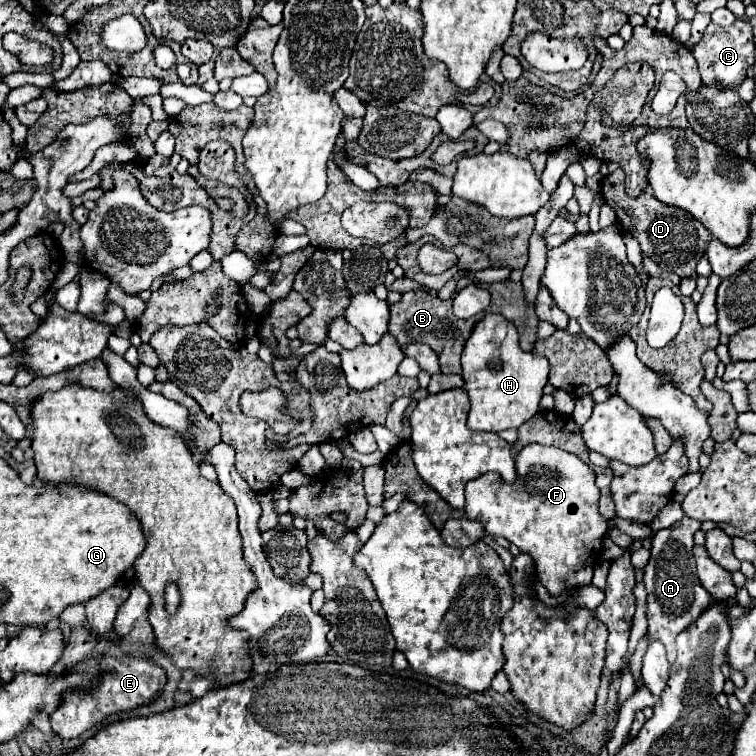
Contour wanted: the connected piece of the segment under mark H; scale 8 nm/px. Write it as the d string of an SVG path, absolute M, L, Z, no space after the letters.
M486 314L464 346L462 378L470 398L470 430L500 432L522 426L538 412L542 388L548 382L548 360L520 348L518 332L510 320L500 314Z

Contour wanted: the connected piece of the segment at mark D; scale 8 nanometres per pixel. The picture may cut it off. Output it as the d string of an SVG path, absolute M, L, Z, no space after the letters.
M622 168L606 176L606 180L602 180L602 196L614 208L618 228L630 232L640 242L644 256L650 256L662 270L674 272L680 278L696 276L696 264L704 256L706 246L712 240L712 234L702 226L702 222L690 218L690 214L680 208L658 202L650 192L644 192L638 200L628 200L625 192L625 173Z

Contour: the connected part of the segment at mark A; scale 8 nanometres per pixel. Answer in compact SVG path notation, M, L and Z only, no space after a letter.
M682 518L680 522L658 530L652 538L652 556L644 568L644 586L648 592L646 598L646 616L648 616L648 632L646 638L648 642L662 642L666 648L668 662L674 664L676 660L676 648L674 640L676 636L690 628L700 614L704 614L712 606L710 594L702 588L698 582L698 576L694 574L694 556L690 554L694 546L694 534L700 528L698 520L692 518Z

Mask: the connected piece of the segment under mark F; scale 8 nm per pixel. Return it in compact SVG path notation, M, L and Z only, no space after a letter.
M528 444L522 448L516 454L516 468L518 480L514 484L504 484L496 474L484 474L468 482L465 486L466 516L471 520L480 520L490 536L504 536L510 544L518 546L520 552L530 554L534 558L538 580L550 596L560 596L566 588L572 586L590 584L606 534L606 520L598 514L600 490L594 484L594 470L570 452L542 444Z

